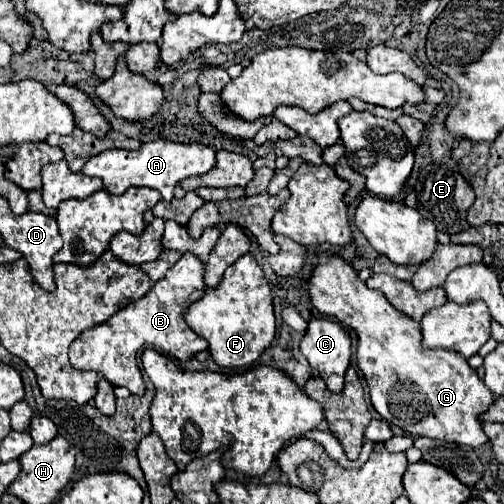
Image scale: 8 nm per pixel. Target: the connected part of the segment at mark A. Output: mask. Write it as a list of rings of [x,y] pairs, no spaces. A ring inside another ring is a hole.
[[[153,140],[145,142],[139,150],[105,150],[93,158],[87,160],[83,166],[85,176],[101,178],[105,184],[105,190],[111,194],[123,194],[131,186],[147,186],[161,192],[163,200],[173,198],[173,188],[177,182],[205,174],[215,164],[215,150],[203,144],[177,144],[171,140]]]

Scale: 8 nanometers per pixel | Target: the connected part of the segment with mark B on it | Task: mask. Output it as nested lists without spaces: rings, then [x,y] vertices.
[[[185,252],[141,300],[131,302],[107,322],[85,330],[77,340],[73,340],[69,346],[71,366],[77,370],[95,370],[113,386],[125,386],[131,394],[143,394],[145,384],[137,366],[137,352],[141,348],[157,348],[179,360],[189,360],[197,352],[207,350],[207,340],[197,336],[185,322],[187,306],[199,300],[205,292],[203,274],[205,264],[195,254]]]

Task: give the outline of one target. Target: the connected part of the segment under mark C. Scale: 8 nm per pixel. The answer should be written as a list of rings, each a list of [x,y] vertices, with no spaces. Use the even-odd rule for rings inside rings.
[[[327,318],[311,320],[301,340],[301,352],[329,390],[343,390],[345,370],[351,362],[351,336],[339,322]]]

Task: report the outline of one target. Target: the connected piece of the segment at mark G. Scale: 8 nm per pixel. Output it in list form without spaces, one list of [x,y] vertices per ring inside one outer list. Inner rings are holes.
[[[317,252],[317,266],[311,272],[309,278],[309,296],[311,304],[327,316],[333,316],[343,322],[343,326],[351,328],[357,334],[359,346],[357,346],[357,366],[363,372],[365,382],[369,384],[371,404],[377,410],[381,418],[385,418],[389,424],[395,424],[403,428],[411,436],[427,436],[433,440],[445,440],[455,442],[471,448],[481,448],[487,442],[487,436],[481,428],[479,416],[489,410],[495,396],[491,390],[483,384],[483,380],[477,376],[477,372],[467,364],[461,354],[453,350],[427,350],[421,346],[419,336],[419,322],[413,318],[401,314],[393,306],[389,306],[387,298],[377,292],[369,290],[363,280],[359,280],[357,272],[347,264],[343,258],[329,254],[329,252]],[[385,374],[401,374],[403,378],[399,382],[387,382],[385,386]]]

